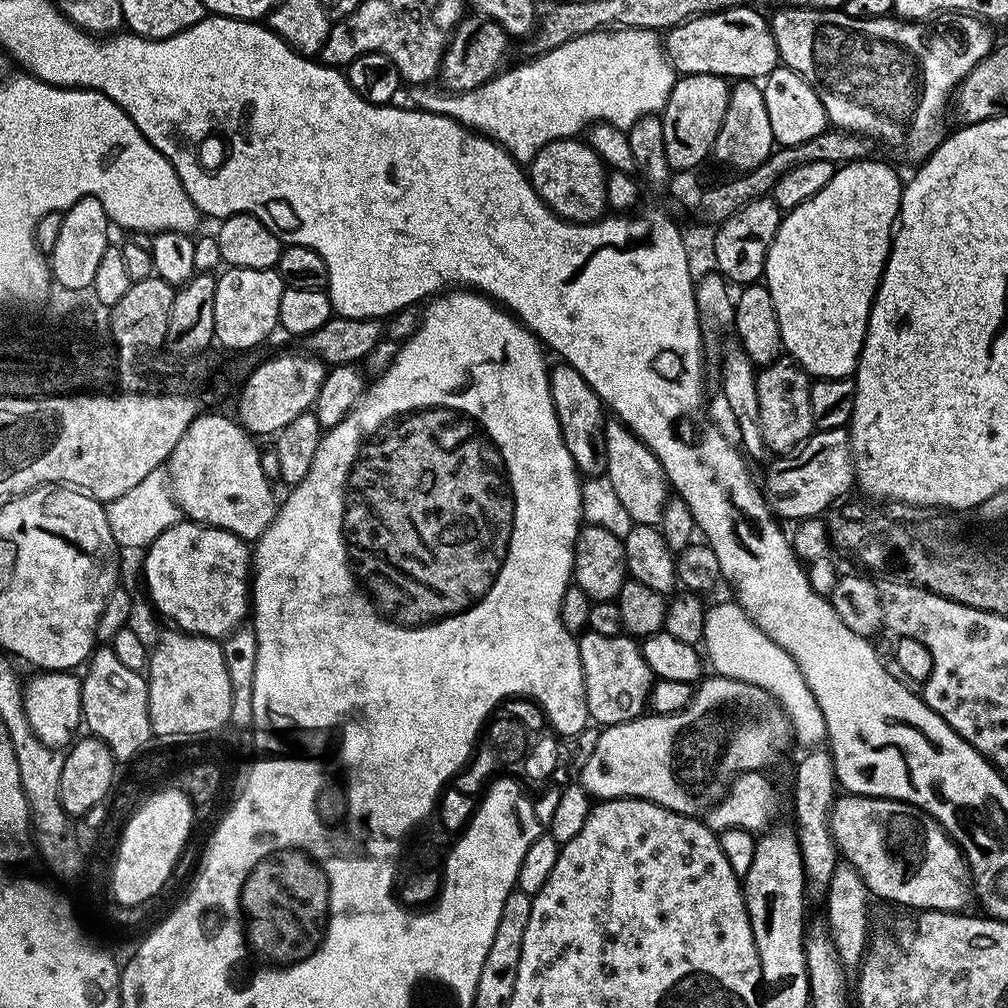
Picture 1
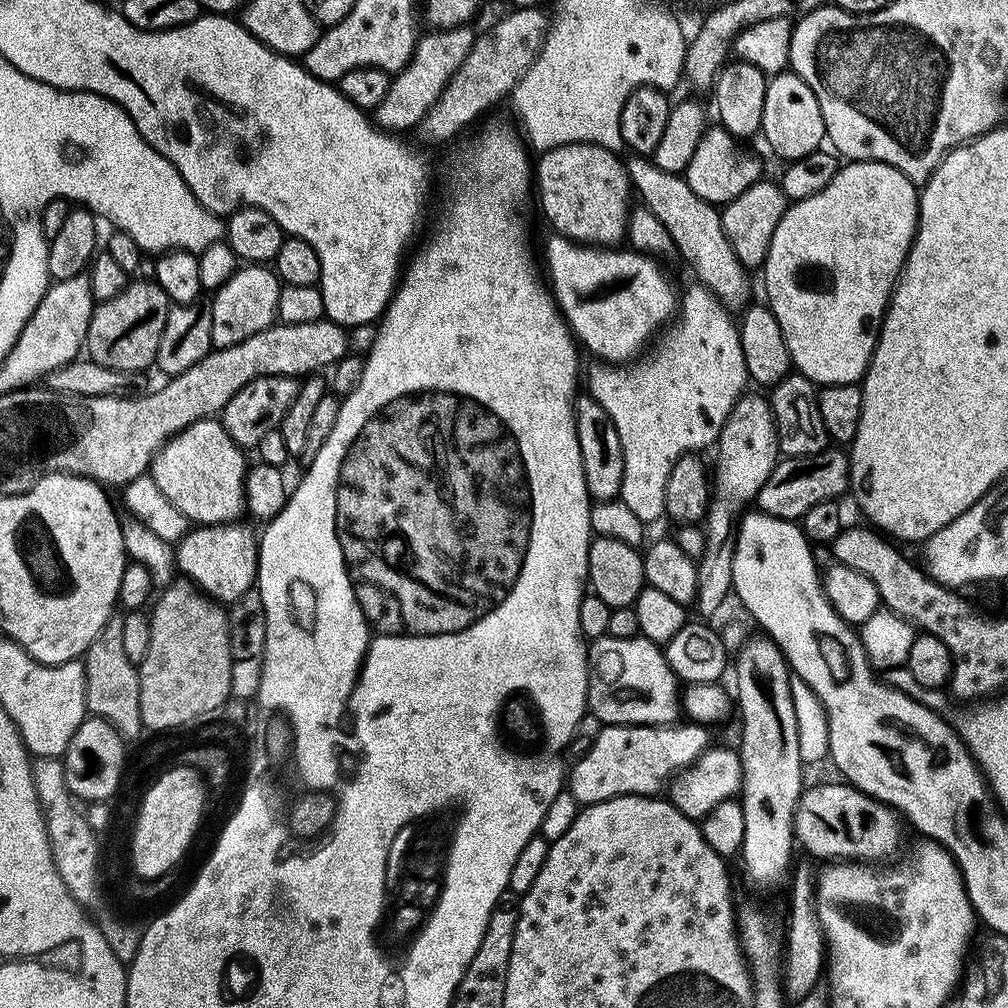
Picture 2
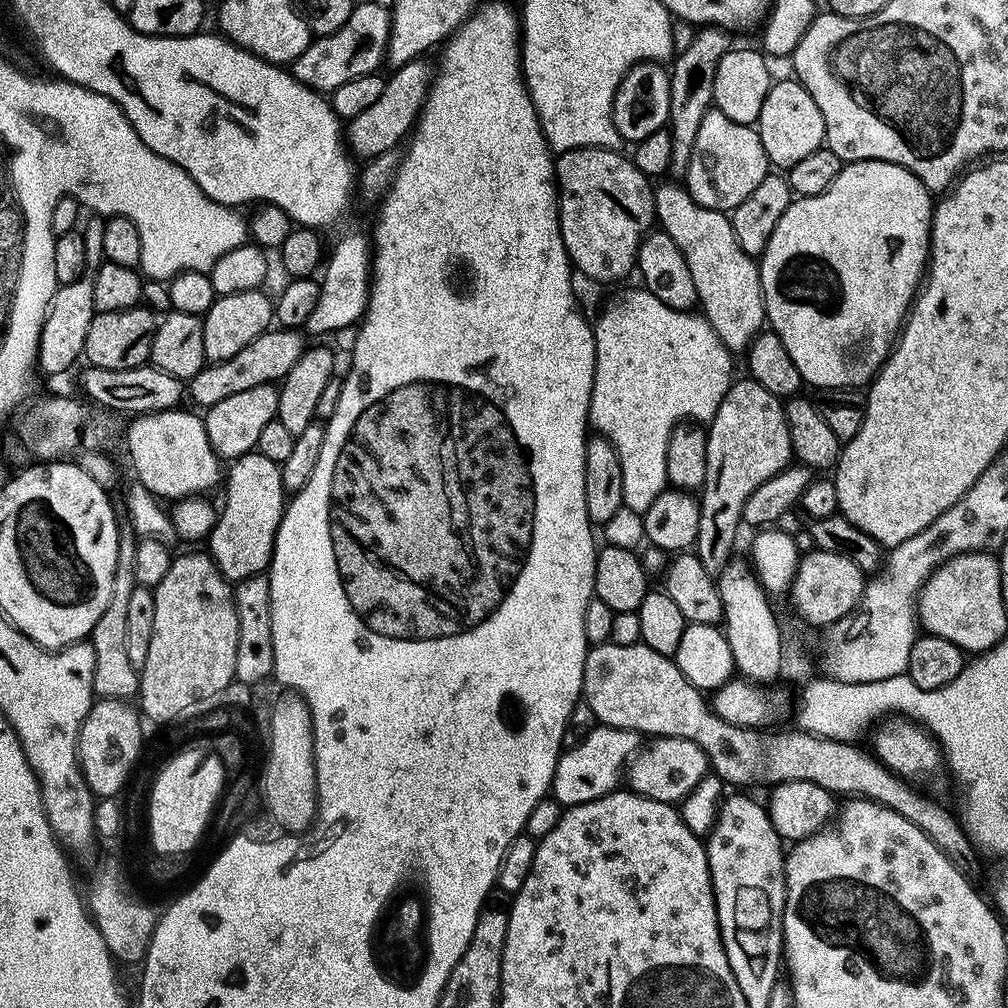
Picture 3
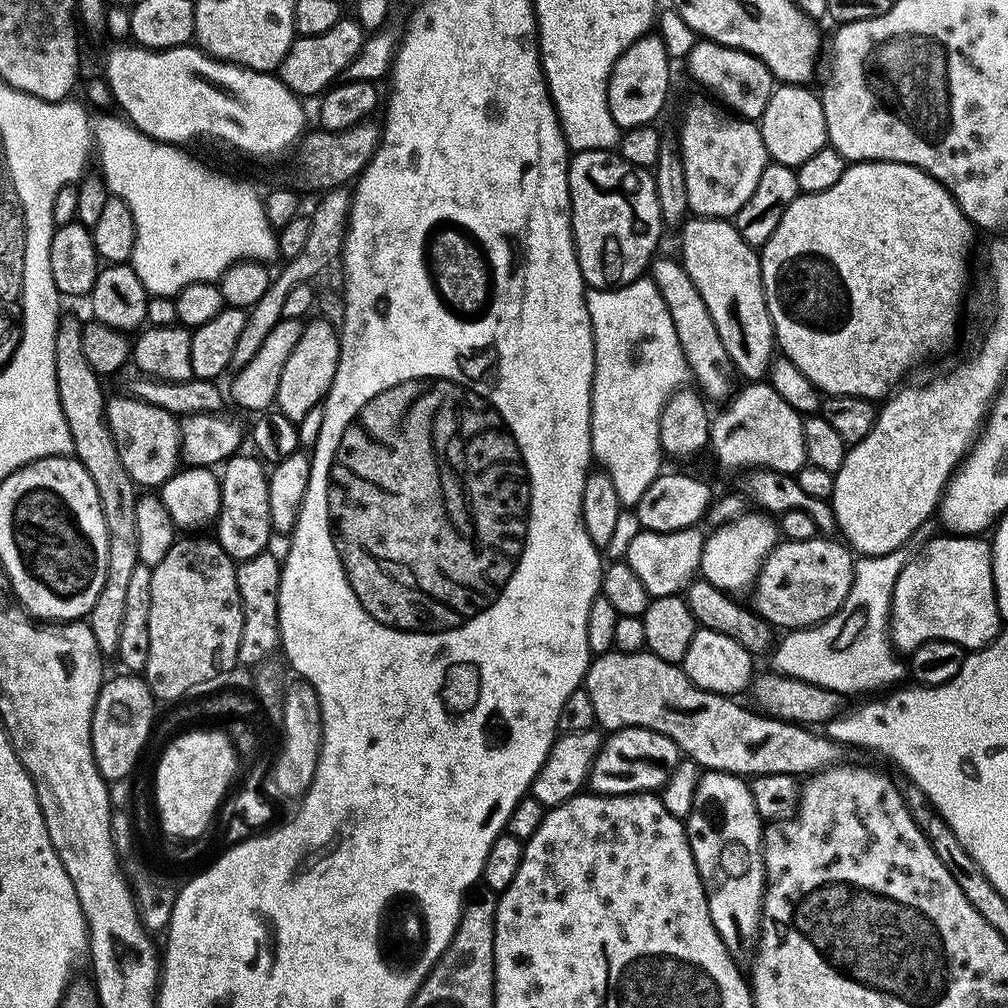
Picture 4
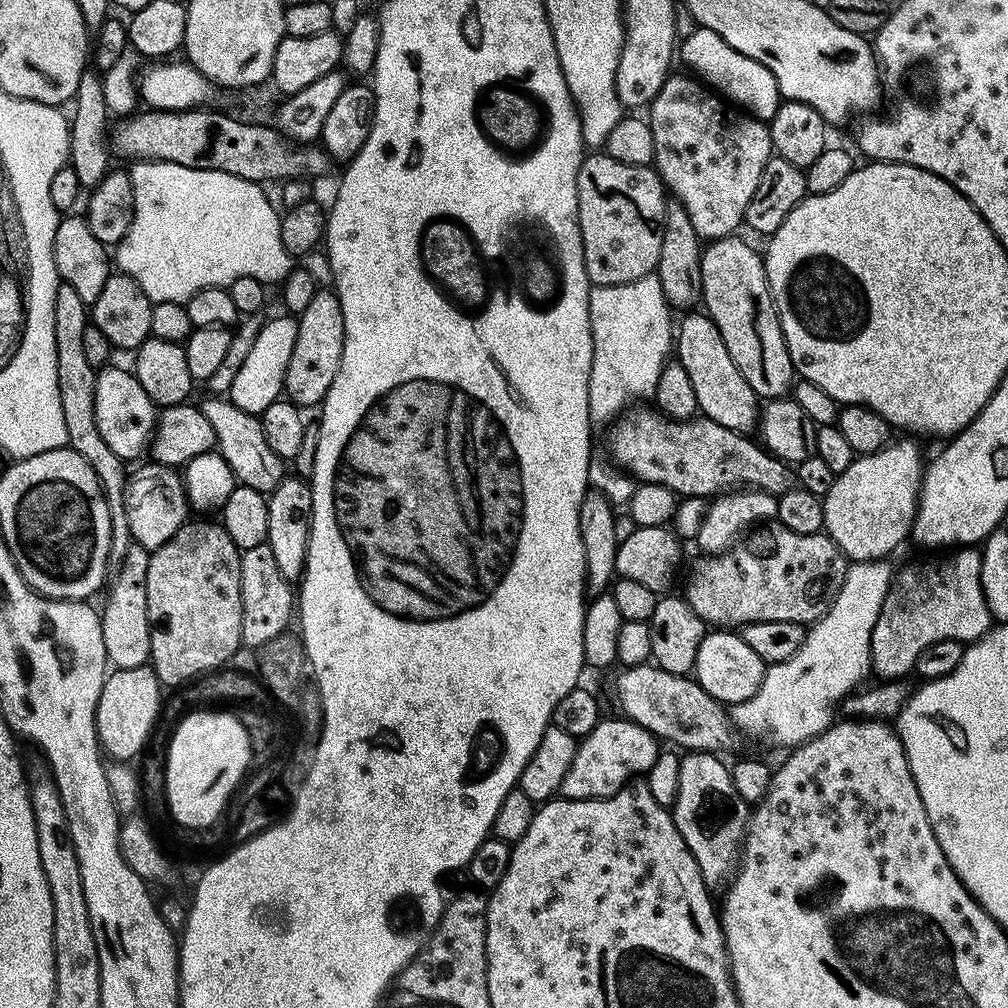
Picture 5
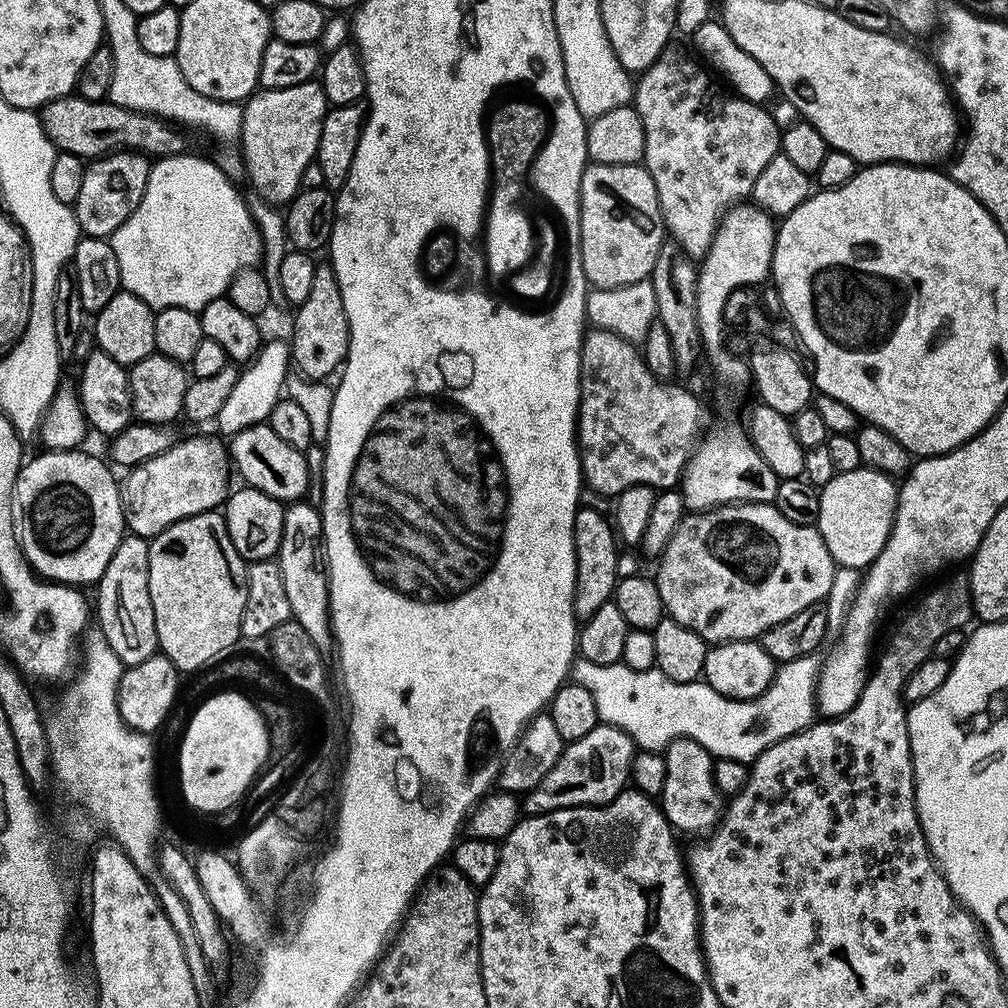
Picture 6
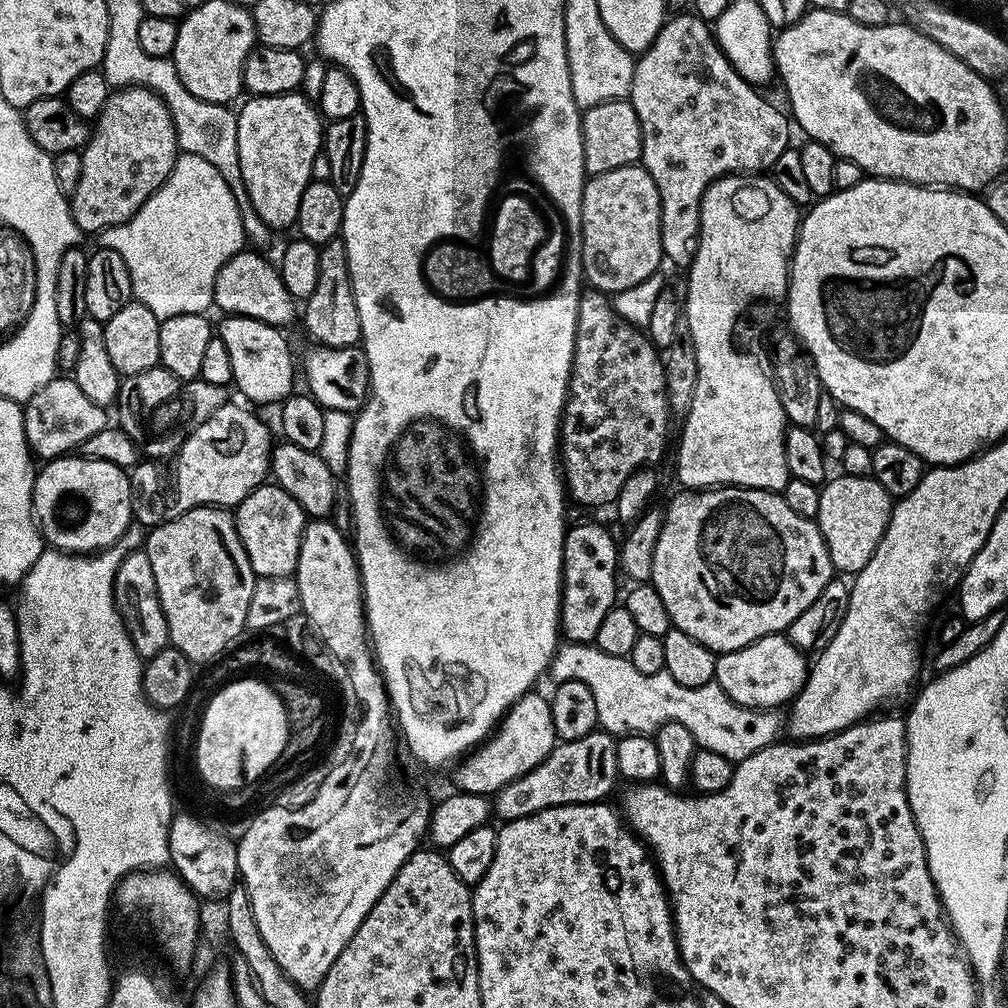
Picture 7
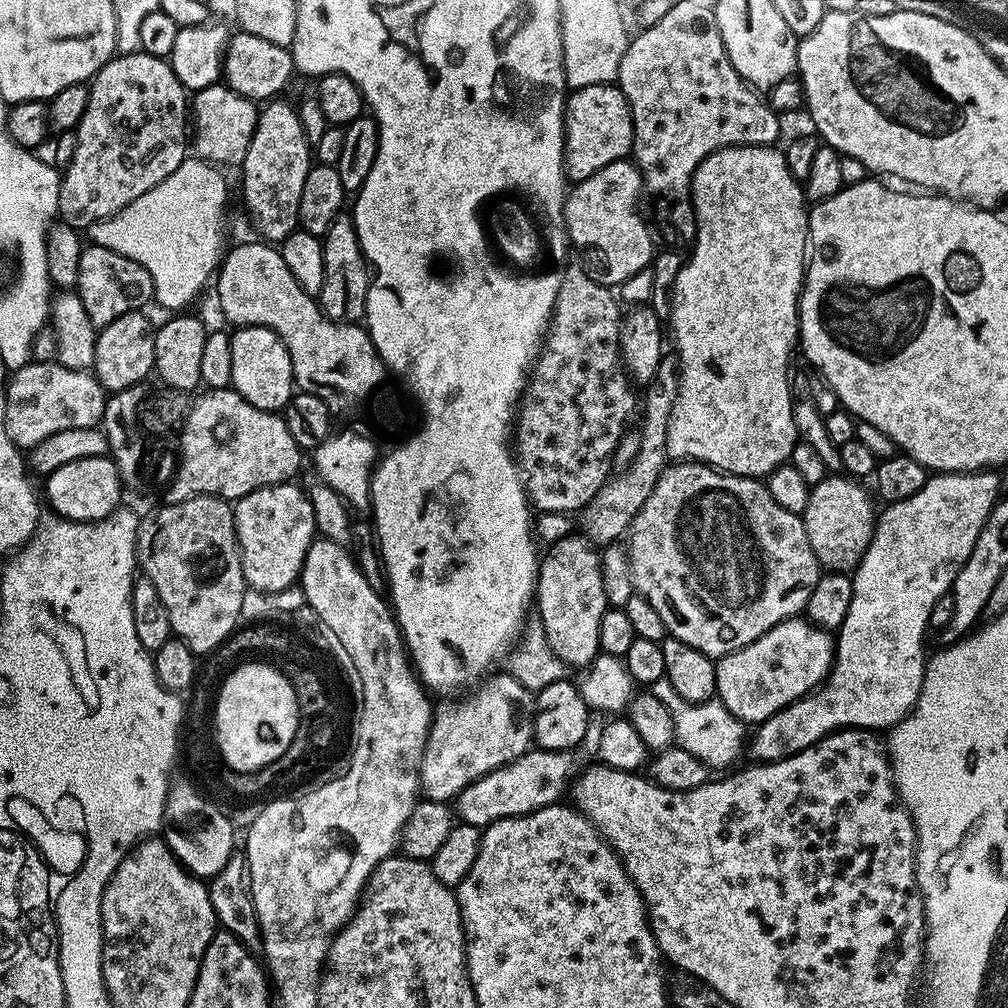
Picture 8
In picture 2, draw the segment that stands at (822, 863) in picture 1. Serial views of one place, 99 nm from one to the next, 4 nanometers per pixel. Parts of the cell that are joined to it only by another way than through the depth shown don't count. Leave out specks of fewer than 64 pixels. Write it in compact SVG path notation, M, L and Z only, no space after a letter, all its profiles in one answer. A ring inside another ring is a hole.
M804 858L804 861L797 863L790 872L790 884L792 880L792 893L788 896L788 940L786 936L786 949L783 951L782 960L782 990L785 997L794 1004L798 1004L800 1000L809 995L822 980L822 973L826 968L826 945L824 942L824 931L818 922L818 914L816 913L816 878L817 869L812 869L813 861Z

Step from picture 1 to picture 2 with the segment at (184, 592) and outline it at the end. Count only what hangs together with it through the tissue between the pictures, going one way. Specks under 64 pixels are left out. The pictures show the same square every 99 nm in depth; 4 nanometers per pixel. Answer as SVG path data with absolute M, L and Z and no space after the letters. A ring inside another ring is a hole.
M244 522L193 527L174 549L179 575L191 580L211 600L230 606L242 594L253 591L260 549L257 533L252 533Z

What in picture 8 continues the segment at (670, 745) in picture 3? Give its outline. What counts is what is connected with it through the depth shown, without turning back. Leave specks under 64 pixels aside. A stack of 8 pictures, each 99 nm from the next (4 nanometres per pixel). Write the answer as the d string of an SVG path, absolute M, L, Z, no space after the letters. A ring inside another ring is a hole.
M533 747L514 762L498 770L490 770L490 774L463 788L454 801L455 815L463 823L473 824L475 828L483 830L502 818L525 816L563 801L582 768L582 764L576 761L576 754L572 750L555 752L549 748Z

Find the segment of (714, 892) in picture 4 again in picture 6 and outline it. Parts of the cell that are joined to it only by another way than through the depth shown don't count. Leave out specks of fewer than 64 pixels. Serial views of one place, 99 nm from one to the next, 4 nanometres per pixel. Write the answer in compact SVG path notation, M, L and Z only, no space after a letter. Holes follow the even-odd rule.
M685 736L670 741L662 755L666 766L666 780L662 782L658 803L664 809L664 817L677 833L689 832L696 836L692 838L703 837L719 824L726 807L725 797L720 795L714 782L714 757L701 744Z

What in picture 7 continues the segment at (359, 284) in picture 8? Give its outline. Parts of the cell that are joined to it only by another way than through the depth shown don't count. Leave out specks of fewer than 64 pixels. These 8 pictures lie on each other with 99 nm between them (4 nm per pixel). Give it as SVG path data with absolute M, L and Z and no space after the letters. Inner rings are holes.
M337 238L319 245L319 252L318 280L314 292L302 304L304 328L312 342L325 348L351 348L359 345L362 340L360 323L343 239Z

